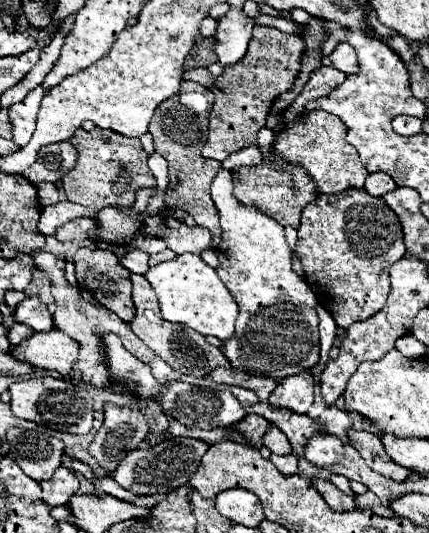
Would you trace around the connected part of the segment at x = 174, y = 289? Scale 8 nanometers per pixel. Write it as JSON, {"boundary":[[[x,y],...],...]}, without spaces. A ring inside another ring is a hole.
{"boundary":[[[183,253],[171,261],[159,263],[145,273],[153,291],[159,299],[159,311],[165,321],[185,323],[201,335],[213,335],[221,341],[231,339],[235,319],[237,319],[237,303],[231,293],[223,287],[215,269],[211,269],[199,255]]]}

